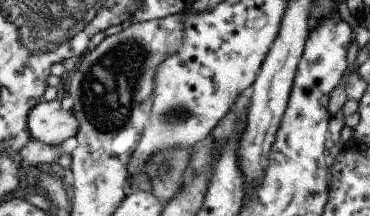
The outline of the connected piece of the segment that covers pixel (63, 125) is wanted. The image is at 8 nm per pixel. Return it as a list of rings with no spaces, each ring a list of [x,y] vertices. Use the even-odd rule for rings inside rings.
[[[53,100],[41,102],[29,112],[28,128],[33,140],[61,145],[67,139],[76,137],[81,123],[72,110],[63,109],[61,102]]]

